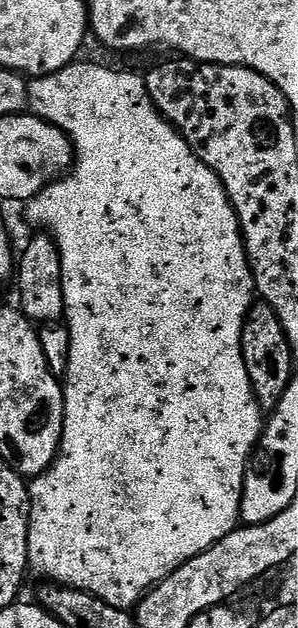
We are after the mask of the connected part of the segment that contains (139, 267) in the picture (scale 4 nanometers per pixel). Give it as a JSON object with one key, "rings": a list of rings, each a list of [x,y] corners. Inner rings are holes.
{"rings":[[[75,60],[55,74],[46,74],[30,82],[29,109],[70,137],[74,165],[24,206],[27,220],[53,238],[58,248],[62,261],[64,325],[70,331],[70,351],[62,387],[62,445],[45,474],[39,474],[28,486],[26,556],[29,569],[47,578],[50,581],[47,583],[91,594],[104,604],[129,611],[137,607],[147,590],[188,560],[200,556],[200,552],[212,548],[212,544],[224,540],[224,536],[239,525],[246,467],[262,437],[264,425],[264,411],[248,380],[248,368],[244,368],[242,355],[242,329],[246,313],[256,301],[256,291],[250,261],[246,259],[246,245],[242,243],[242,225],[238,223],[238,213],[232,208],[224,184],[154,107],[145,77],[141,73],[109,70],[106,66],[82,61]]]}

